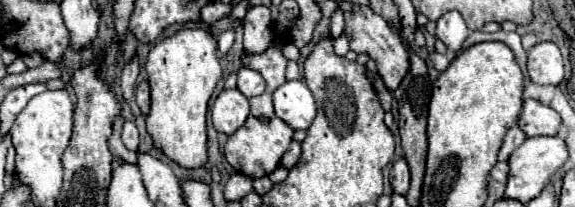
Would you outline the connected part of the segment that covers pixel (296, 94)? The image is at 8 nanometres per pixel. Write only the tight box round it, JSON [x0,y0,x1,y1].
[273,80,315,130]

